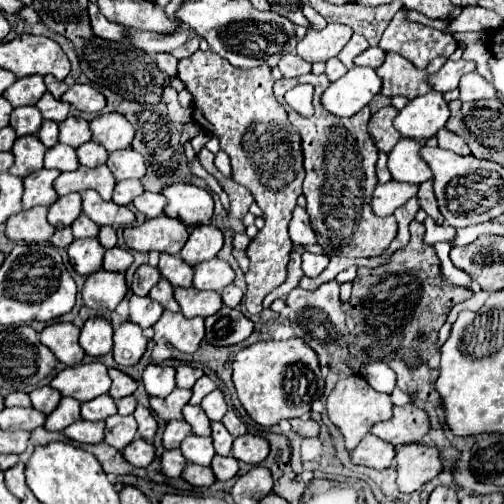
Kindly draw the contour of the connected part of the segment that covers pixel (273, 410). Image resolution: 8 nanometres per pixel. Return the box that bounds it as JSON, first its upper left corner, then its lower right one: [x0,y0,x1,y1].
[232,339,324,427]

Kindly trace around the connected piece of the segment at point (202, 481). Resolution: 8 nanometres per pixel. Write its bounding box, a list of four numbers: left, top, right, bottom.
[182,463,216,487]

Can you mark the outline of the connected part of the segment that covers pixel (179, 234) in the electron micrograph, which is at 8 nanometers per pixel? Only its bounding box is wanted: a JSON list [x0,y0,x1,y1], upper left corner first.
[124,217,188,255]

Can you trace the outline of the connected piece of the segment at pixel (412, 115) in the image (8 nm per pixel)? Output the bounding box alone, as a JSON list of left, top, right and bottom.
[394,91,450,139]

